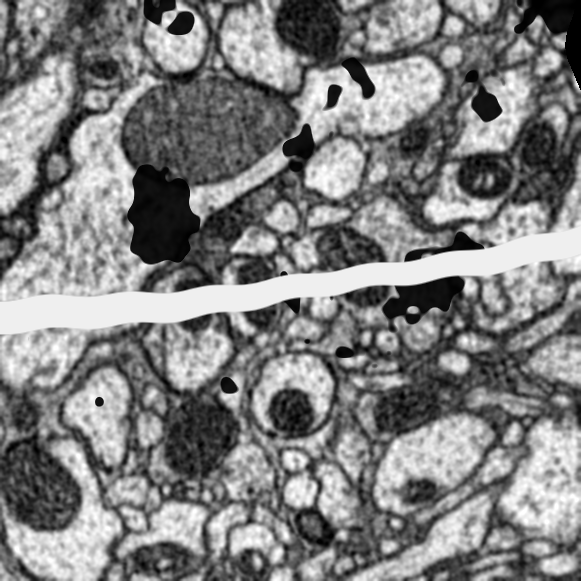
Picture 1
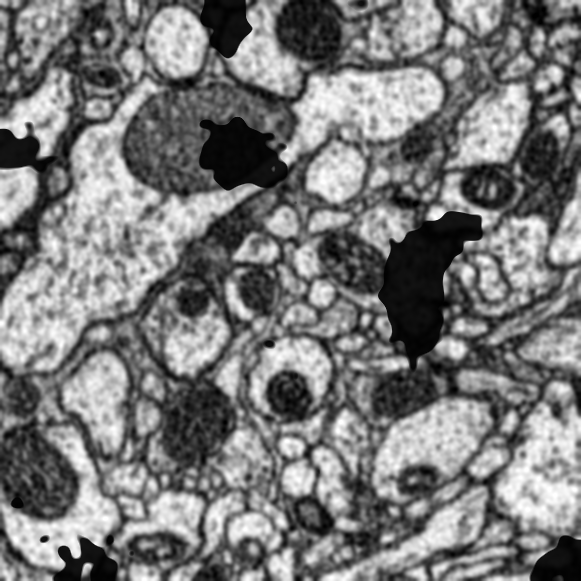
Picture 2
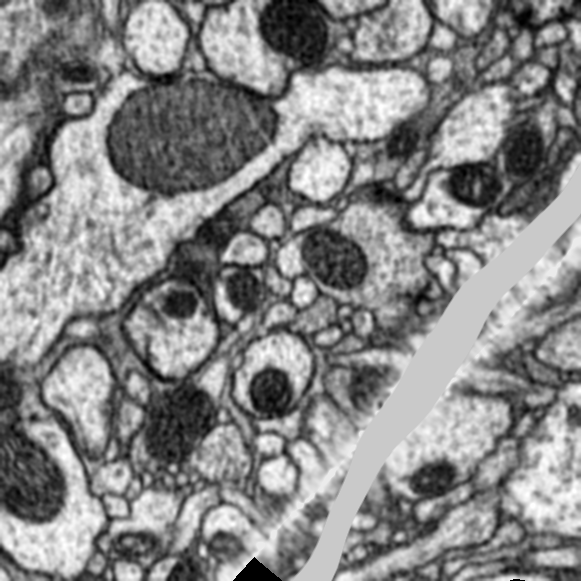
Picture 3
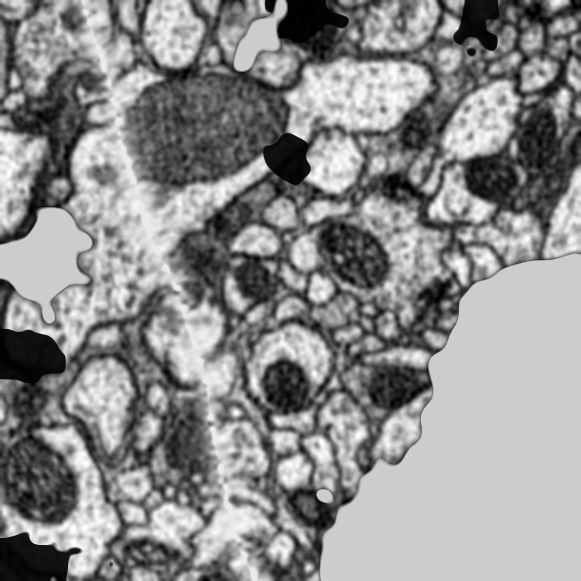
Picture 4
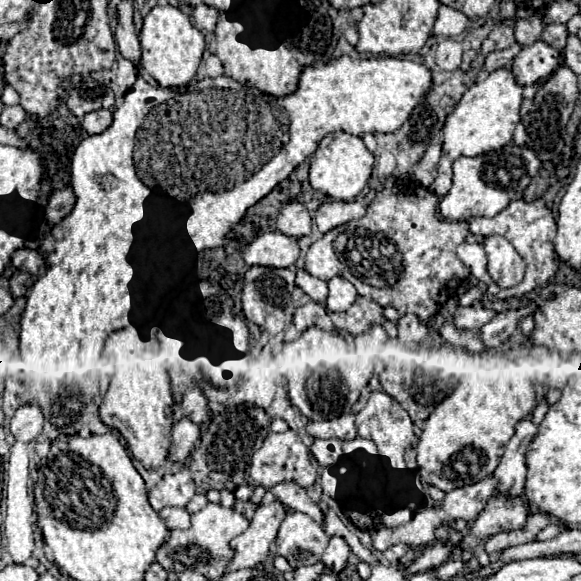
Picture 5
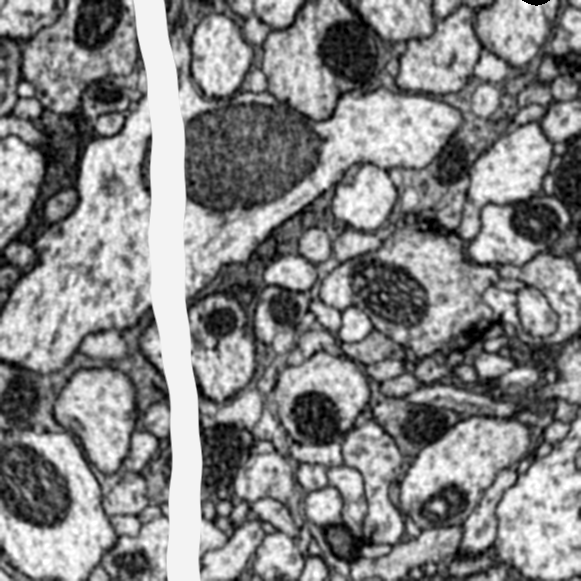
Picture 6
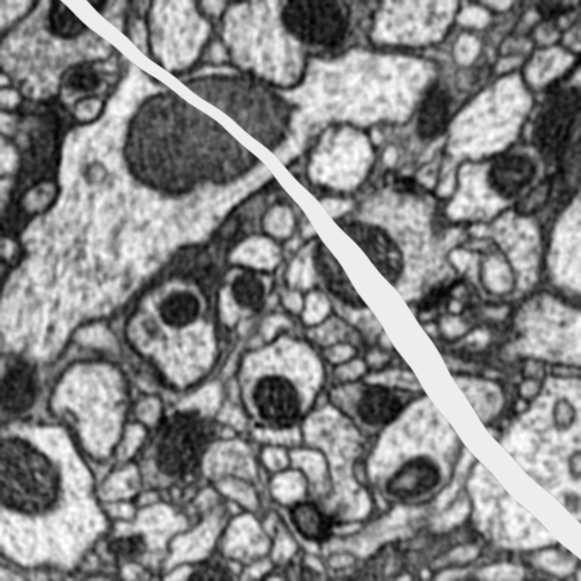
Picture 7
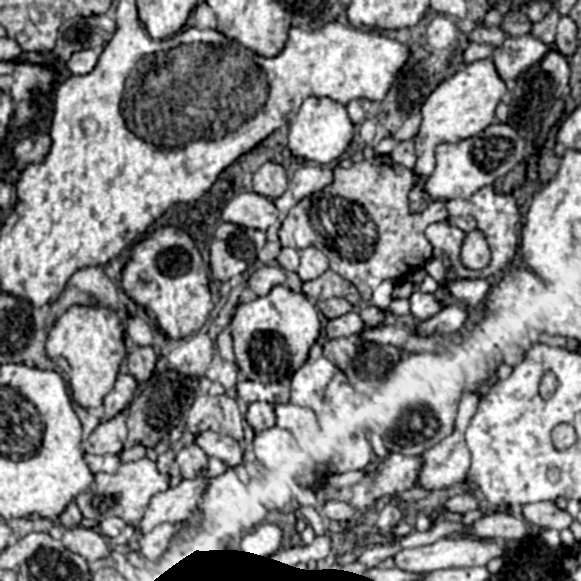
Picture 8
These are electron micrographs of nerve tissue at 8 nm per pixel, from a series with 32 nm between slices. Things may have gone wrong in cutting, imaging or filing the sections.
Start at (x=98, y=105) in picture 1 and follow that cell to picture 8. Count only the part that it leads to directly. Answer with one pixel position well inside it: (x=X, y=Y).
(x=83, y=63)

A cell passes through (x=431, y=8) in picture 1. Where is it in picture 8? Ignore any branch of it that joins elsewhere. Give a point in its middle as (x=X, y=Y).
(x=394, y=0)

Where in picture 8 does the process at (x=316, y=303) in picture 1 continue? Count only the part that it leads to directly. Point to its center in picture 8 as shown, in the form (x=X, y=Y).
(x=314, y=262)

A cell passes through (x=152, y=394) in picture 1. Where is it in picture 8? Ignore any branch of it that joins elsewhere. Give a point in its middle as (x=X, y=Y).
(x=141, y=363)

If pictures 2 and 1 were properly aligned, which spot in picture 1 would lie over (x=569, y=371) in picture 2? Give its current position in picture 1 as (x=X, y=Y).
(x=571, y=386)

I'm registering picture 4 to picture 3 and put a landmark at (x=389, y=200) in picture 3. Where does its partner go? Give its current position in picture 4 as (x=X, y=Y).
(x=404, y=194)

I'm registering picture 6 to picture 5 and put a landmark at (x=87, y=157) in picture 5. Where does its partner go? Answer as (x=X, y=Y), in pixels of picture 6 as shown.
(x=96, y=159)

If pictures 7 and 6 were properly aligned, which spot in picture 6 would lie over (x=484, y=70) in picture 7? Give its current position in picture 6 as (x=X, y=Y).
(x=502, y=120)

